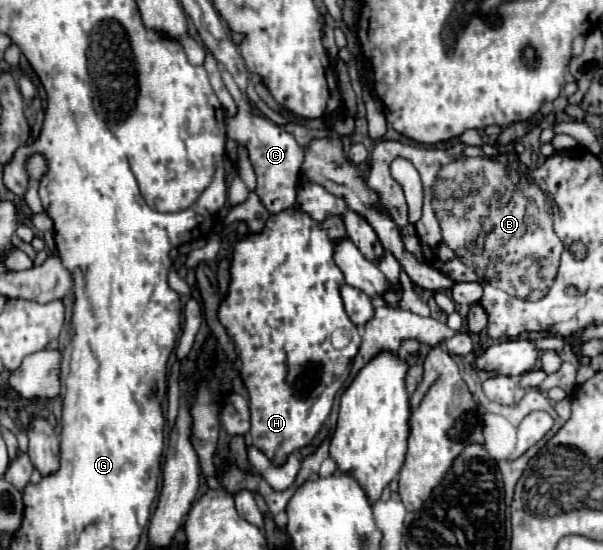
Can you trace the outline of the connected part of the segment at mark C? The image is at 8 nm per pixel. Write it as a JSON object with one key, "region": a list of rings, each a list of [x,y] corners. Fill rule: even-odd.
{"region":[[[222,70],[222,80],[238,106],[236,116],[226,120],[226,136],[236,140],[240,146],[244,146],[248,150],[248,158],[250,158],[254,172],[256,172],[256,178],[258,178],[256,194],[258,194],[260,202],[264,204],[264,208],[270,214],[278,214],[278,212],[284,212],[288,208],[294,208],[296,190],[300,184],[300,164],[304,160],[302,146],[298,146],[294,136],[290,132],[282,130],[282,126],[278,126],[272,120],[268,120],[266,116],[254,112],[252,106],[248,104],[248,100],[242,96],[240,88],[236,86],[234,78],[226,70]]]}

